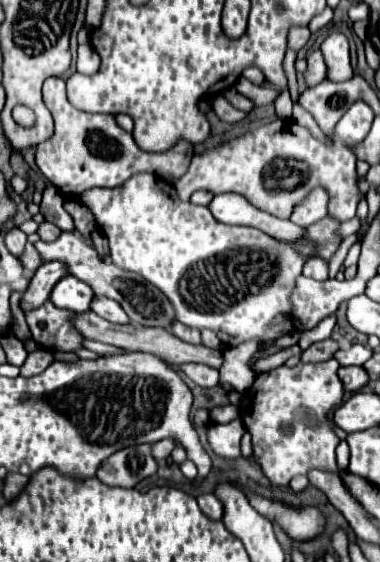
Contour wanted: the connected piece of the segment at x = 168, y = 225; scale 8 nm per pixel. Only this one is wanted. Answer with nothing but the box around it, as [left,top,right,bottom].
[79,173,343,347]

